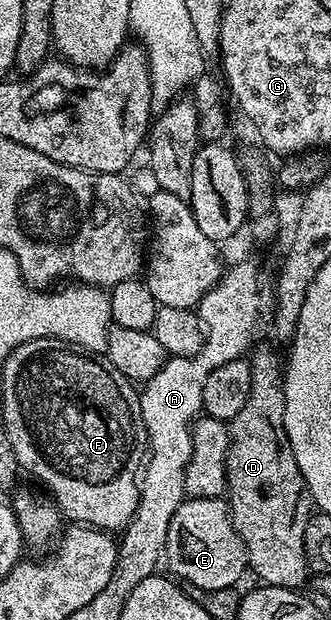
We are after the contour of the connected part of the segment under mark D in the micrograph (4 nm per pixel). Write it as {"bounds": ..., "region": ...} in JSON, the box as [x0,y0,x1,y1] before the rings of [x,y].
{"bounds":[225,347,311,589],"region":[[[260,347],[252,352],[249,359],[251,393],[247,405],[243,405],[228,424],[229,452],[225,476],[229,515],[245,546],[248,570],[252,574],[254,571],[262,584],[301,589],[305,578],[307,583],[311,575],[309,563],[305,560],[305,530],[311,514],[311,500],[283,425],[283,359],[271,348]]]}

